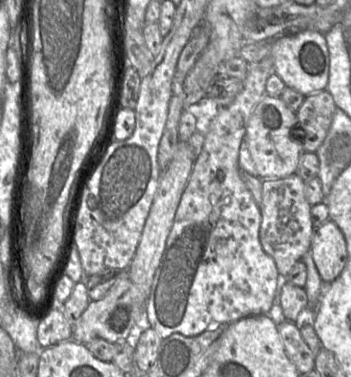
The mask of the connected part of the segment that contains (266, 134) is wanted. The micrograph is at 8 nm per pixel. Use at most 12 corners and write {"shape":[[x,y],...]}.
{"shape":[[264,95],[244,142],[257,176],[295,174],[301,145],[296,112]]}

